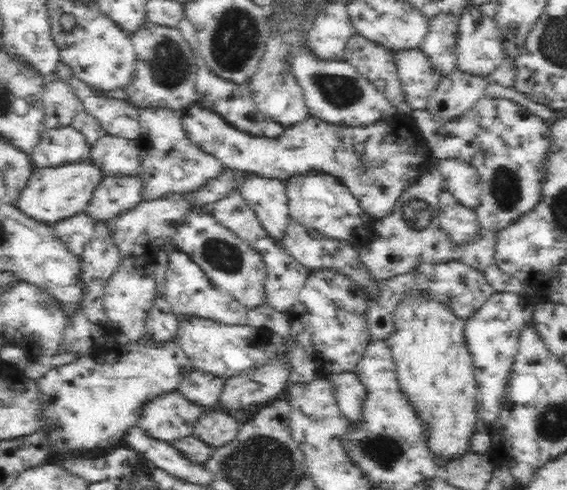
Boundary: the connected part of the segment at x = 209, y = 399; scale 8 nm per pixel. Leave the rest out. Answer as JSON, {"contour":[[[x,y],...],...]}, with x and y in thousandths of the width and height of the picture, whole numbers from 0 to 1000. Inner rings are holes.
{"contour":[[[342,755],[319,773],[312,798],[335,820],[358,833],[381,829],[395,790],[395,773],[362,757]]]}

